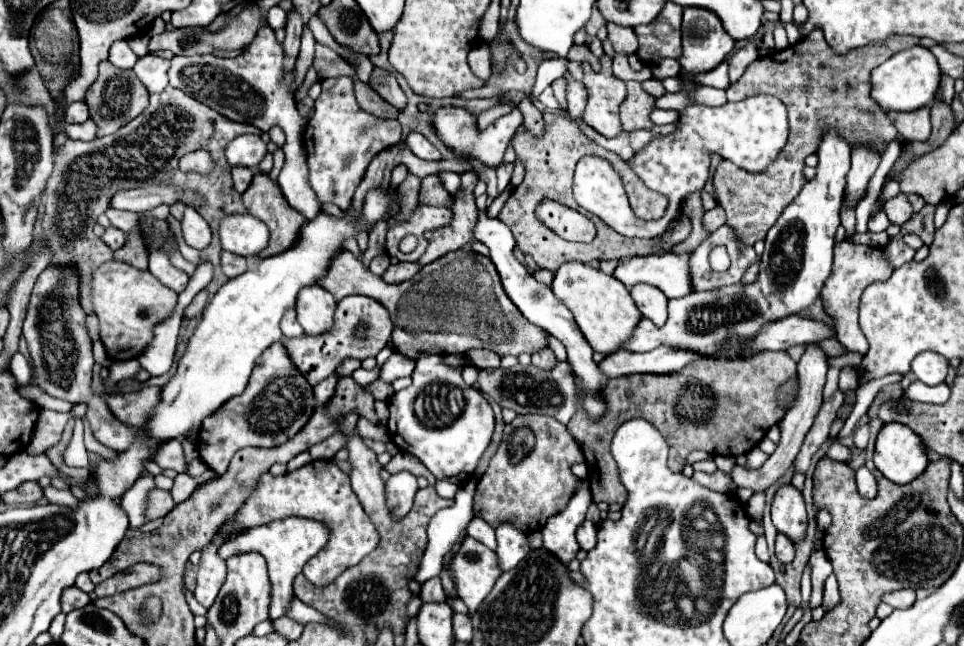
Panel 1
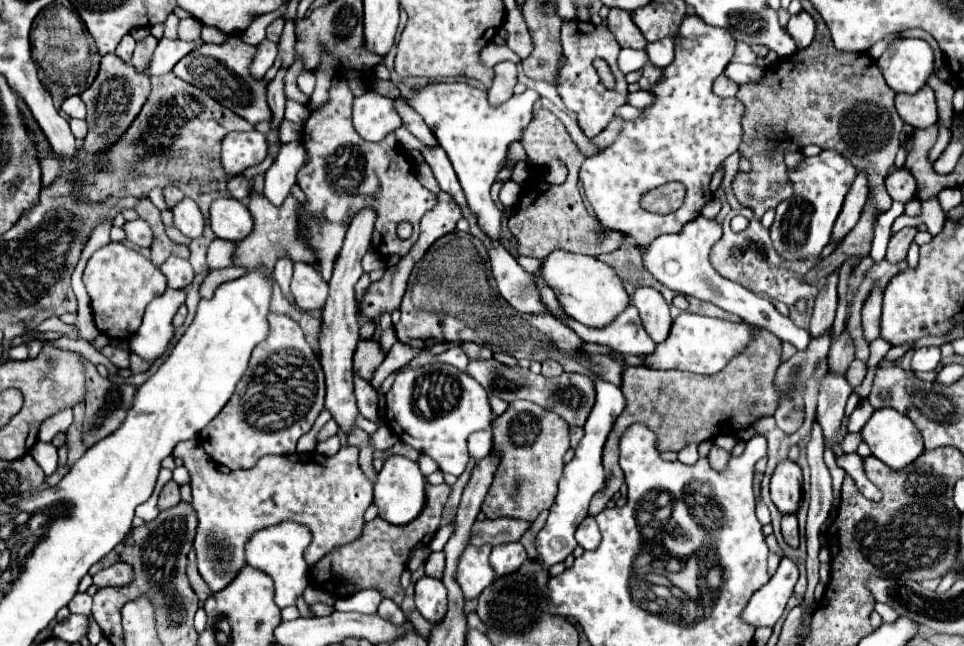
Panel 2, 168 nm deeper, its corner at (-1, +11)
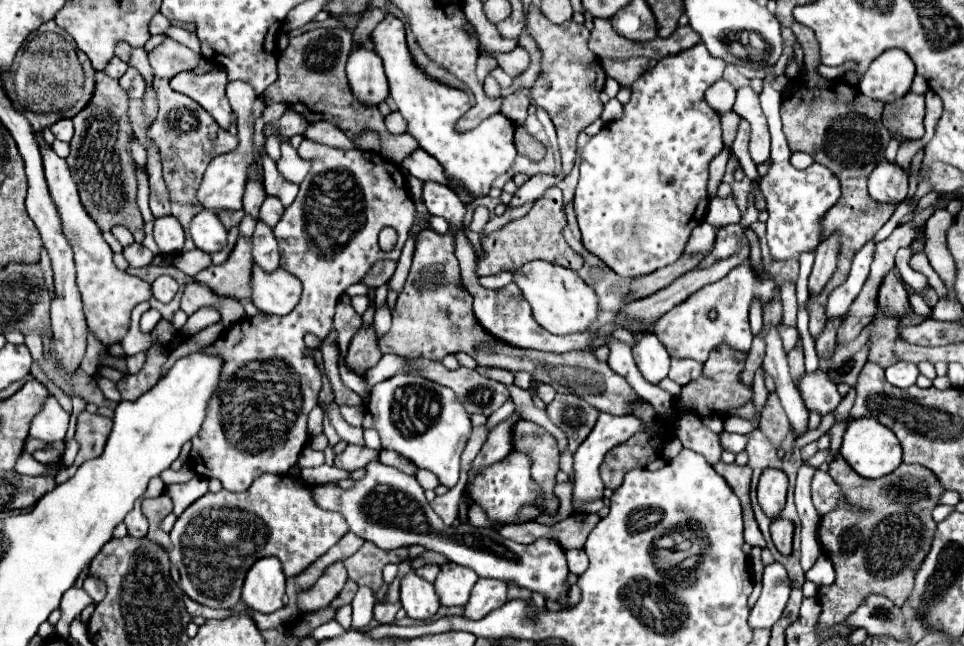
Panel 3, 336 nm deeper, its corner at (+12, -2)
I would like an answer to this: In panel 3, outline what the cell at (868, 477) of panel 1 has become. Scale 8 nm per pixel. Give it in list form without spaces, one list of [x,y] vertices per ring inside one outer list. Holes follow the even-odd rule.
[[[816,470],[814,478],[812,478],[812,502],[820,516],[824,516],[836,508],[852,508],[852,512],[860,514],[860,508],[856,504],[848,502],[848,498],[842,494],[840,484],[836,484],[836,480],[830,476],[830,472]]]

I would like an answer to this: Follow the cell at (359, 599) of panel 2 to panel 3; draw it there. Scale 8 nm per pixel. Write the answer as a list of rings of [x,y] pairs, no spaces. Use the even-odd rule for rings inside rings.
[[[358,588],[354,600],[352,600],[352,628],[362,630],[372,620],[372,608],[376,604],[376,598],[370,588]]]

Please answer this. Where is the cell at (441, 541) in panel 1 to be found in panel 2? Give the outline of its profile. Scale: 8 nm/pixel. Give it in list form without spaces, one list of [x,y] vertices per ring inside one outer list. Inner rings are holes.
[[[493,427],[479,431],[479,433],[473,433],[469,437],[469,455],[475,461],[481,461],[491,449],[493,449]]]

